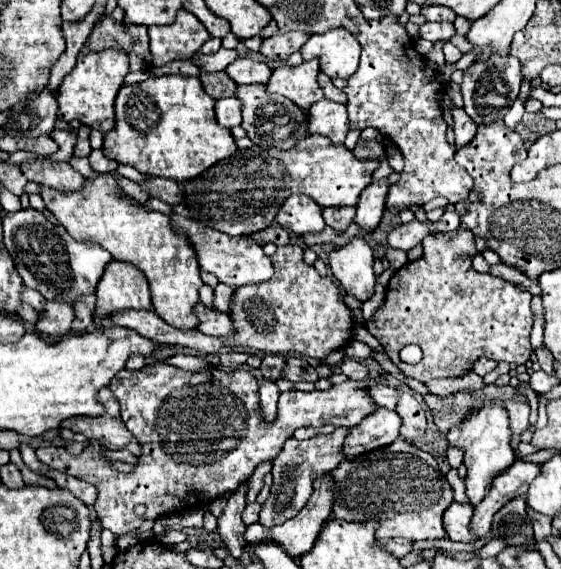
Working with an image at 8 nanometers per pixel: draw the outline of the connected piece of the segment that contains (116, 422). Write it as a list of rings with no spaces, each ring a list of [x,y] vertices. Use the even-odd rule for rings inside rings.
[[[103,388],[99,392],[99,398],[107,410],[105,416],[101,418],[71,418],[63,422],[63,428],[69,428],[73,432],[83,432],[87,440],[99,440],[103,442],[105,448],[115,448],[115,450],[137,450],[139,452],[139,442],[133,434],[129,434],[125,422],[119,416],[119,402],[113,396],[109,388]]]

